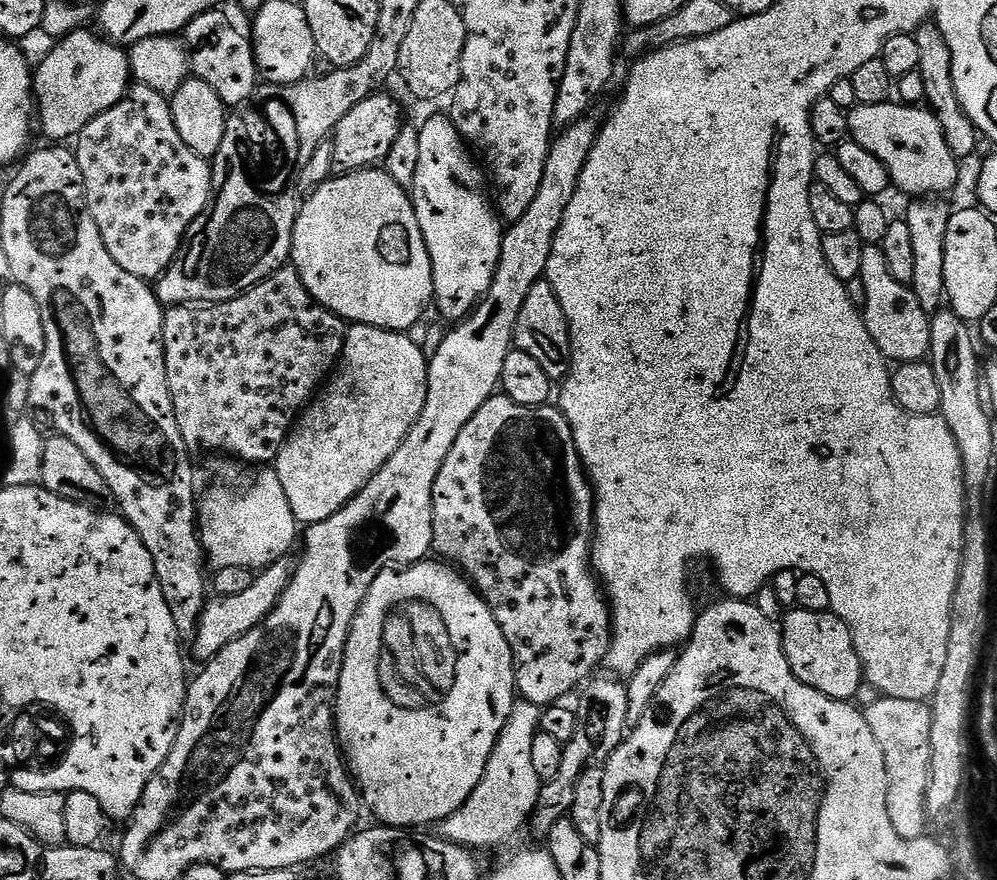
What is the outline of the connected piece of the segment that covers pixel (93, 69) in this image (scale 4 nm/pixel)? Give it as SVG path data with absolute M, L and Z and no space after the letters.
M77 30L57 39L48 57L37 68L35 65L32 82L34 108L38 113L38 128L48 139L45 141L71 141L90 122L94 122L98 114L110 110L110 106L117 104L128 93L128 52L103 35L88 31Z

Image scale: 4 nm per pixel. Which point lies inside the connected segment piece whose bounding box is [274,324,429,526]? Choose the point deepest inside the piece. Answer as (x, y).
(378, 388)

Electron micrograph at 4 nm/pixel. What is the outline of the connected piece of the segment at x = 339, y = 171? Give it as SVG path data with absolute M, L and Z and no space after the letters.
M377 94L366 98L366 102L358 102L332 131L332 171L335 175L349 176L352 172L363 172L365 168L375 168L385 153L393 149L406 117L400 113L400 104L395 98L384 95Z

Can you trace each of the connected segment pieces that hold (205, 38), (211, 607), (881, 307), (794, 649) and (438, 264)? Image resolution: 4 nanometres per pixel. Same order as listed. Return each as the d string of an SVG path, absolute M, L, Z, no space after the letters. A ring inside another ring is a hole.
M213 10L203 12L201 16L194 18L184 27L182 40L191 49L191 75L206 82L206 86L211 86L214 94L222 98L224 105L234 109L239 104L245 104L256 93L256 53L252 51L251 39L245 33L243 36L222 13L223 11ZM191 47L196 49L193 50Z
M288 558L274 562L253 579L252 585L243 594L234 594L234 598L213 595L205 603L196 627L196 635L190 640L192 652L200 659L200 662L212 660L222 650L226 650L226 646L230 646L230 642L234 642L238 638L242 638L242 634L254 630L254 626L258 626L271 614L278 598L284 593L288 581L292 579L293 567L293 561Z
M879 246L865 247L860 277L862 286L866 286L866 306L862 309L866 330L870 330L870 338L874 338L885 360L897 365L924 360L932 350L930 314L922 310L922 302L918 302L911 287L898 282L898 278L890 274L890 266L886 266L886 254Z
M797 607L785 611L782 617L782 635L790 670L794 670L802 683L835 700L855 701L860 687L865 687L866 684L864 667L858 658L858 650L854 646L848 624L842 622L835 612L815 612Z
M451 115L432 116L425 124L421 123L419 129L418 171L414 174L414 182L410 189L412 205L432 263L434 308L445 316L443 317L445 321L459 322L480 303L480 299L490 290L500 261L502 238L506 228L490 199L485 173L474 159L464 137L454 126Z

